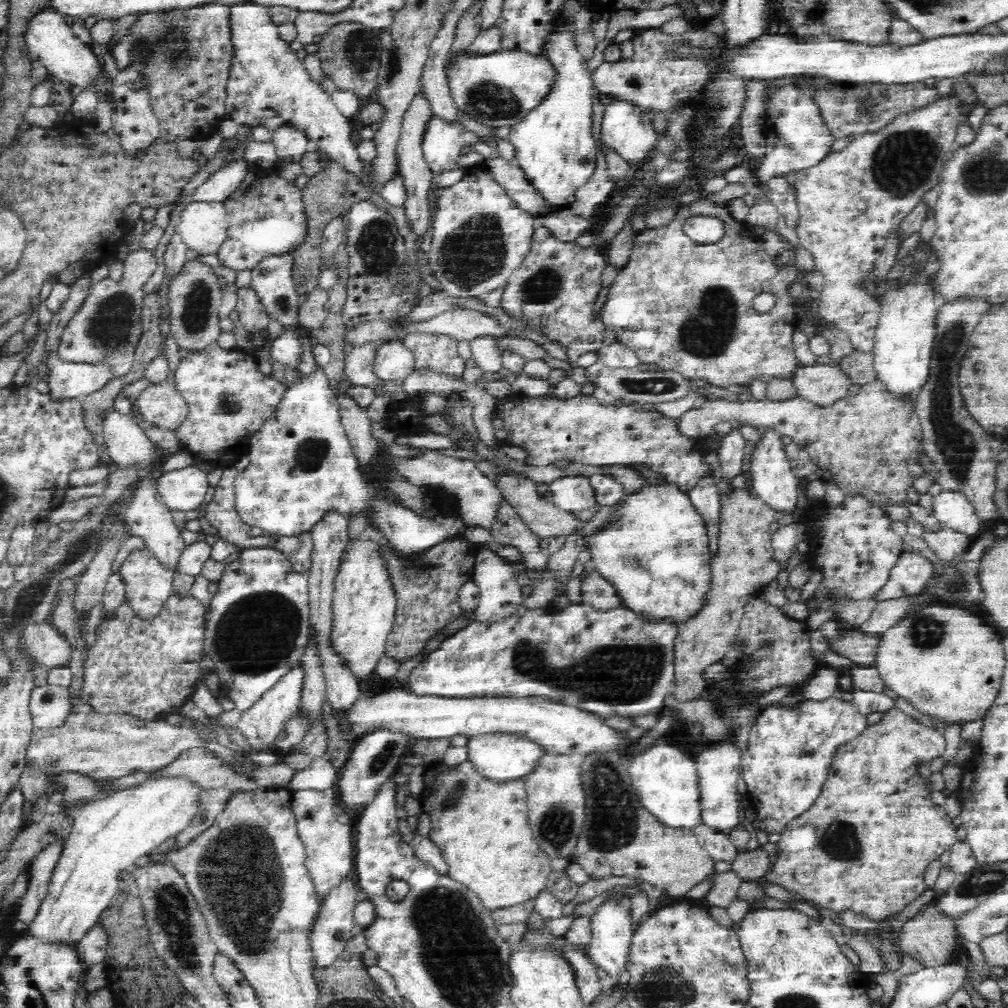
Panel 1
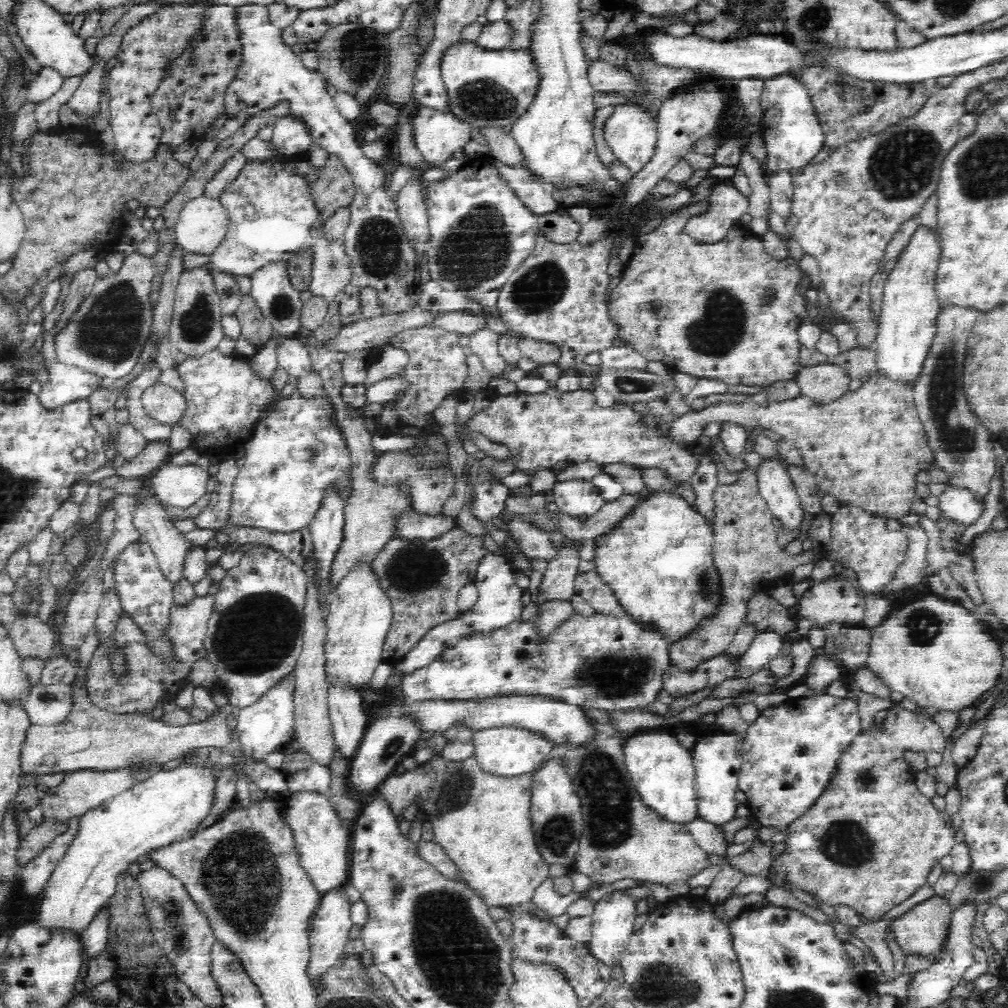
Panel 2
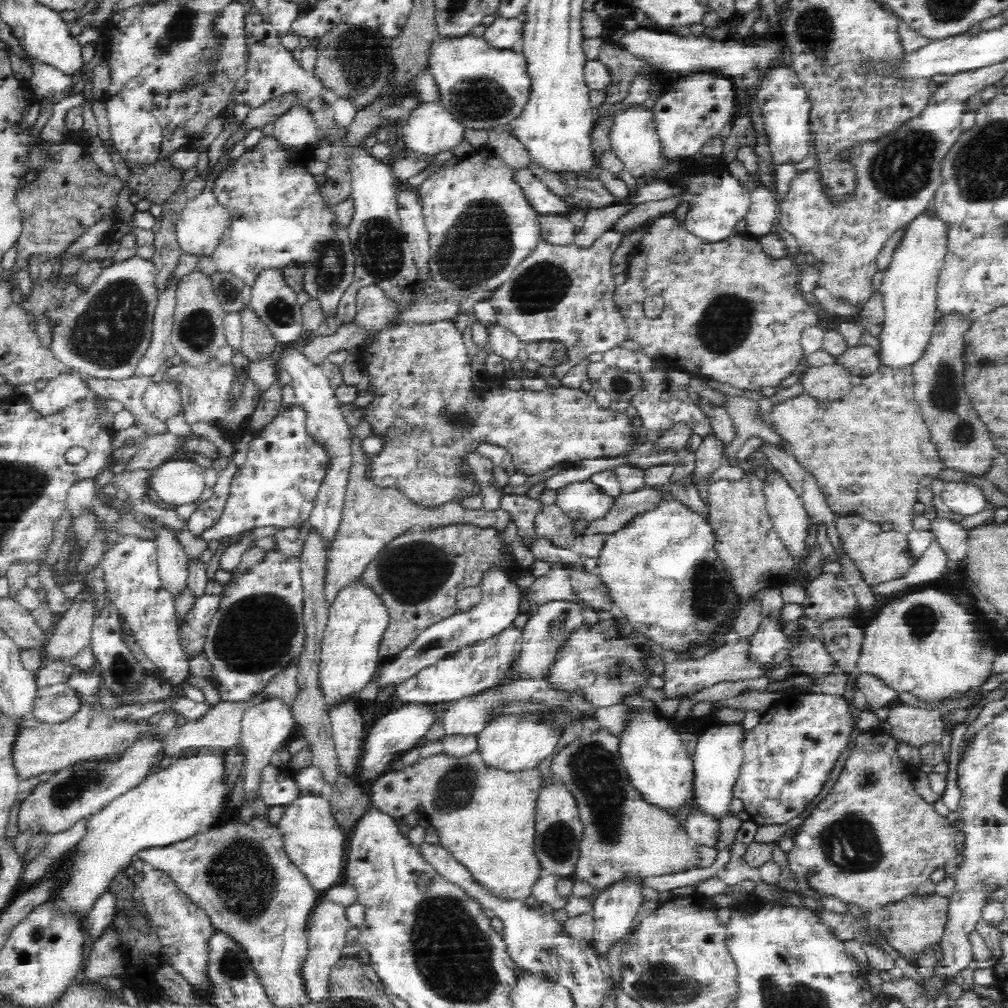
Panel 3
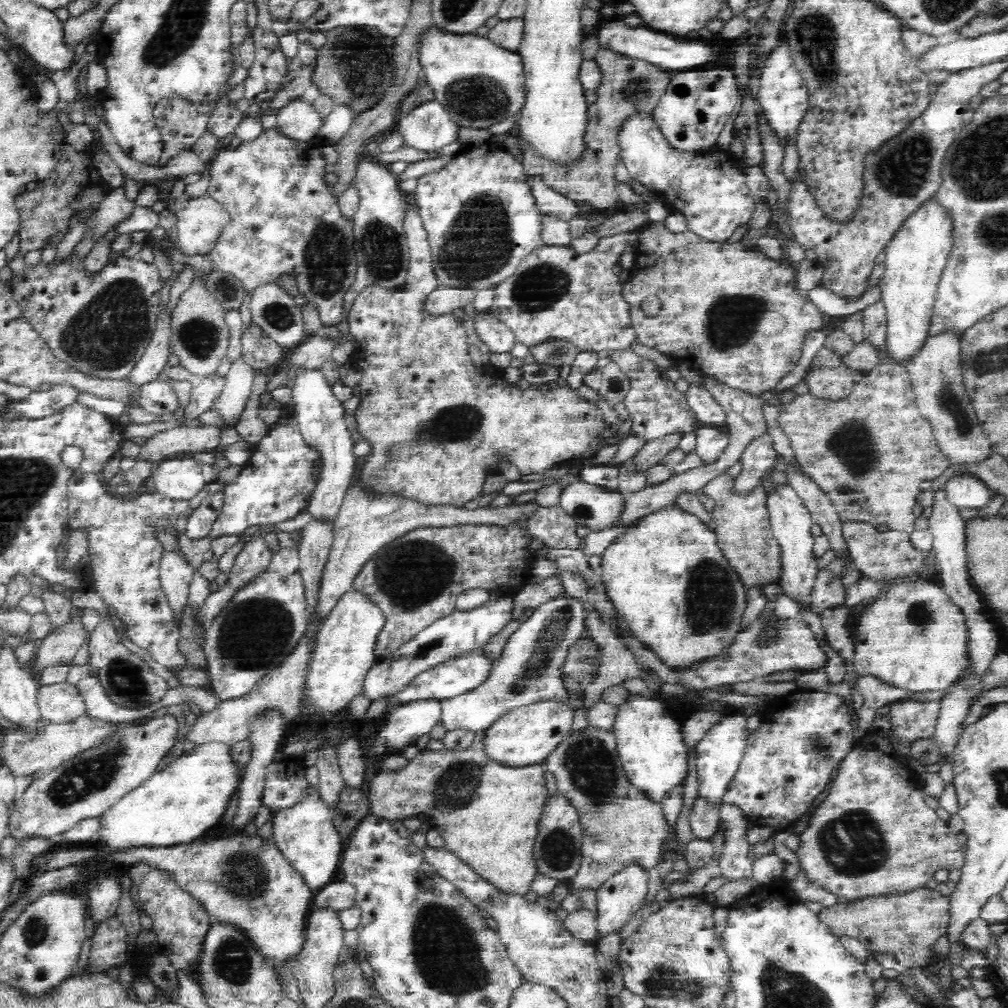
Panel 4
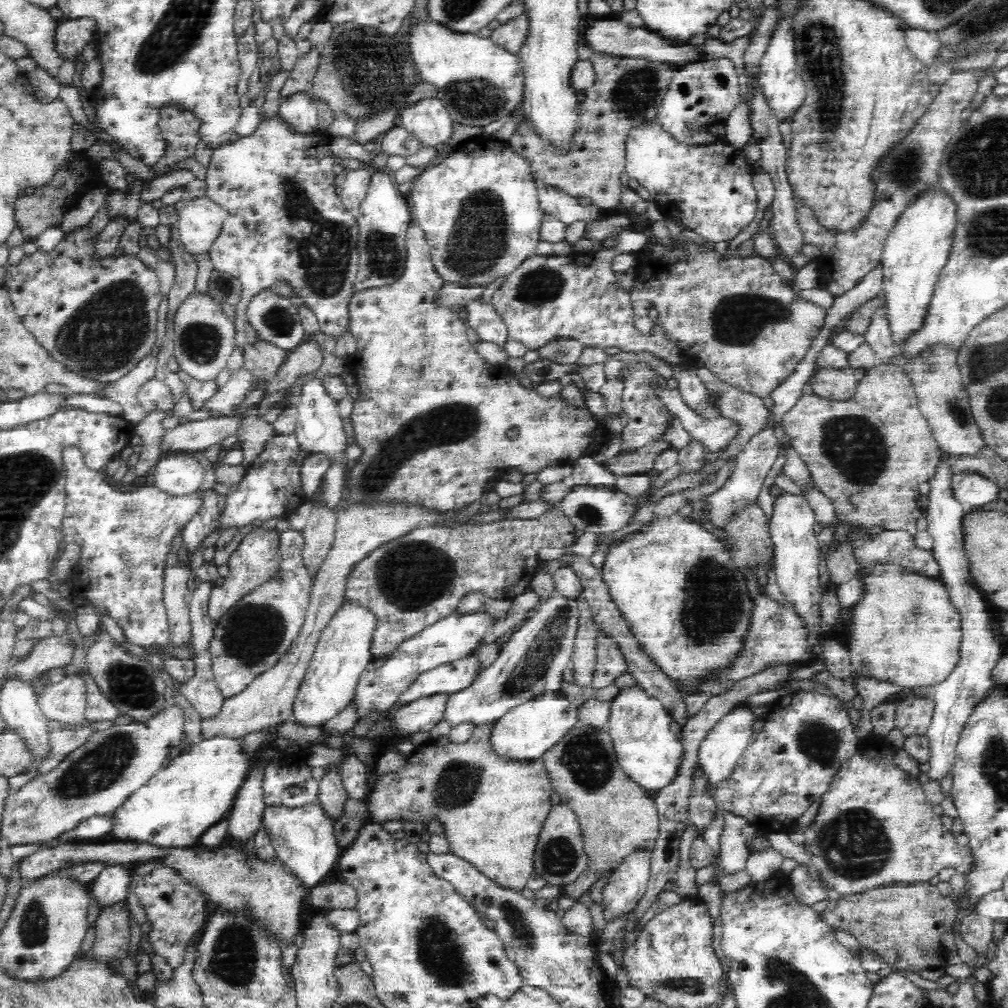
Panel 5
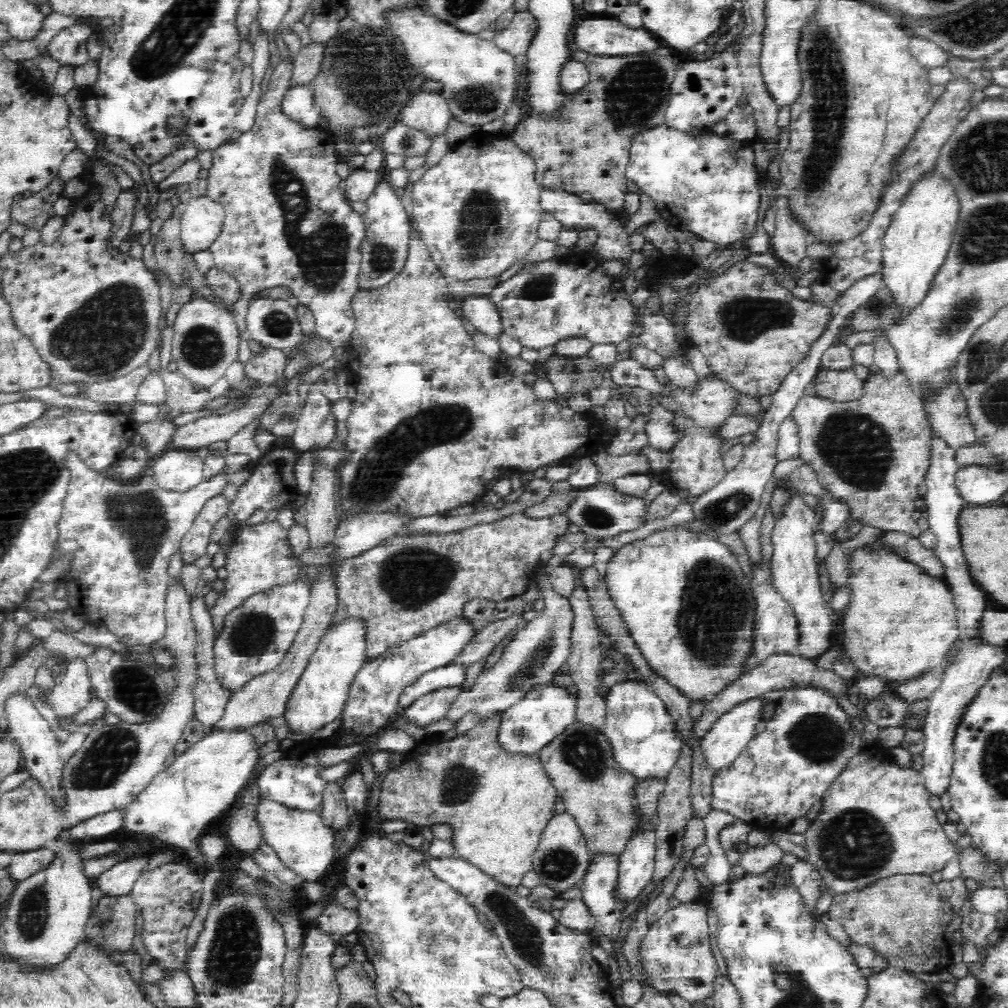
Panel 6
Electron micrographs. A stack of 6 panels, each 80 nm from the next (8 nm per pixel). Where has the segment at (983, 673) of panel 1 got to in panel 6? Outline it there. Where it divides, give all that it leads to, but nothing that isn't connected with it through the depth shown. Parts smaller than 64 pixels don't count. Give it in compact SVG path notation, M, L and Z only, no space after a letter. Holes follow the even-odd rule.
M857 549L850 556L850 579L846 586L853 591L853 600L843 618L843 653L850 658L866 677L880 677L895 685L918 680L926 674L942 674L949 668L953 658L954 644L959 641L957 610L952 595L942 578L924 574L916 565L904 563L902 558L888 553L864 553Z

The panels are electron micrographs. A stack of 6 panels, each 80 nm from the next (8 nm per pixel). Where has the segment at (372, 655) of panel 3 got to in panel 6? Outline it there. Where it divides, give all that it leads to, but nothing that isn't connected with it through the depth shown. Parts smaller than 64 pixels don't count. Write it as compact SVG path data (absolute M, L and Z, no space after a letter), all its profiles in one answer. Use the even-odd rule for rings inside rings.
M348 617L332 623L321 636L308 667L294 688L284 718L292 734L312 734L342 715L350 684L367 664L366 621Z

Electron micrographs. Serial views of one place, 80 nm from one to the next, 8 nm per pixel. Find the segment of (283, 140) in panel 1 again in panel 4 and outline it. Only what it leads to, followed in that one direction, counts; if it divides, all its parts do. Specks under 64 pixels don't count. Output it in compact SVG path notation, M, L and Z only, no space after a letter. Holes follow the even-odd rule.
M297 99L280 110L276 119L277 131L294 142L315 141L324 132L318 112L302 99Z

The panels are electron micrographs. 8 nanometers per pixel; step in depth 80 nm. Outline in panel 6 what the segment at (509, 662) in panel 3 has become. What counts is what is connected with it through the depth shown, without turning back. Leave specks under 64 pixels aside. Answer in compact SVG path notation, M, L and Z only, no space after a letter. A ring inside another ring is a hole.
M451 663L422 674L400 693L398 701L400 710L406 709L412 702L430 692L442 688L461 688L466 682L466 668L464 664Z

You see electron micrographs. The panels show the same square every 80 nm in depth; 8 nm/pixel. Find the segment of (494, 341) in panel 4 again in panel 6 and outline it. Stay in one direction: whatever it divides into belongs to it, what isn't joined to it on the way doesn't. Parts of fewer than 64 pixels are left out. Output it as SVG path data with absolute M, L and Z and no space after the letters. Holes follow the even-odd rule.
M470 296L462 302L461 309L463 316L486 338L498 340L505 333L502 317L488 296Z

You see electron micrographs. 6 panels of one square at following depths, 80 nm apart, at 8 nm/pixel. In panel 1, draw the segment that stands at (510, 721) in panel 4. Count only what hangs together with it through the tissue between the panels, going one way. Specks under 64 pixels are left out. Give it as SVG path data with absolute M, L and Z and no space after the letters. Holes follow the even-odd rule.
M499 732L472 736L467 740L465 747L468 751L467 761L474 765L475 771L482 778L491 780L494 784L522 778L532 770L537 758L544 754L541 747L523 739L521 736L500 734Z

